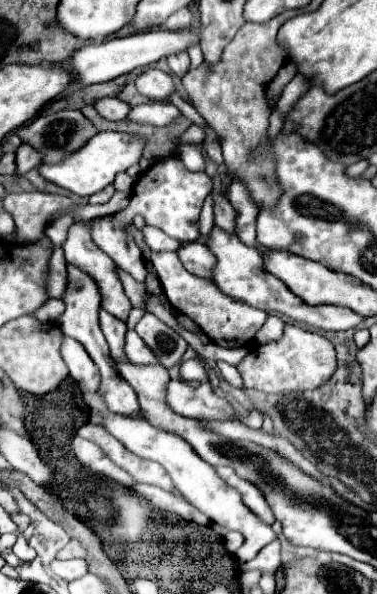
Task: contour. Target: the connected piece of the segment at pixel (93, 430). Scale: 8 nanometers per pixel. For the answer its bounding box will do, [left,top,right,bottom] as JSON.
[77,425,173,491]

